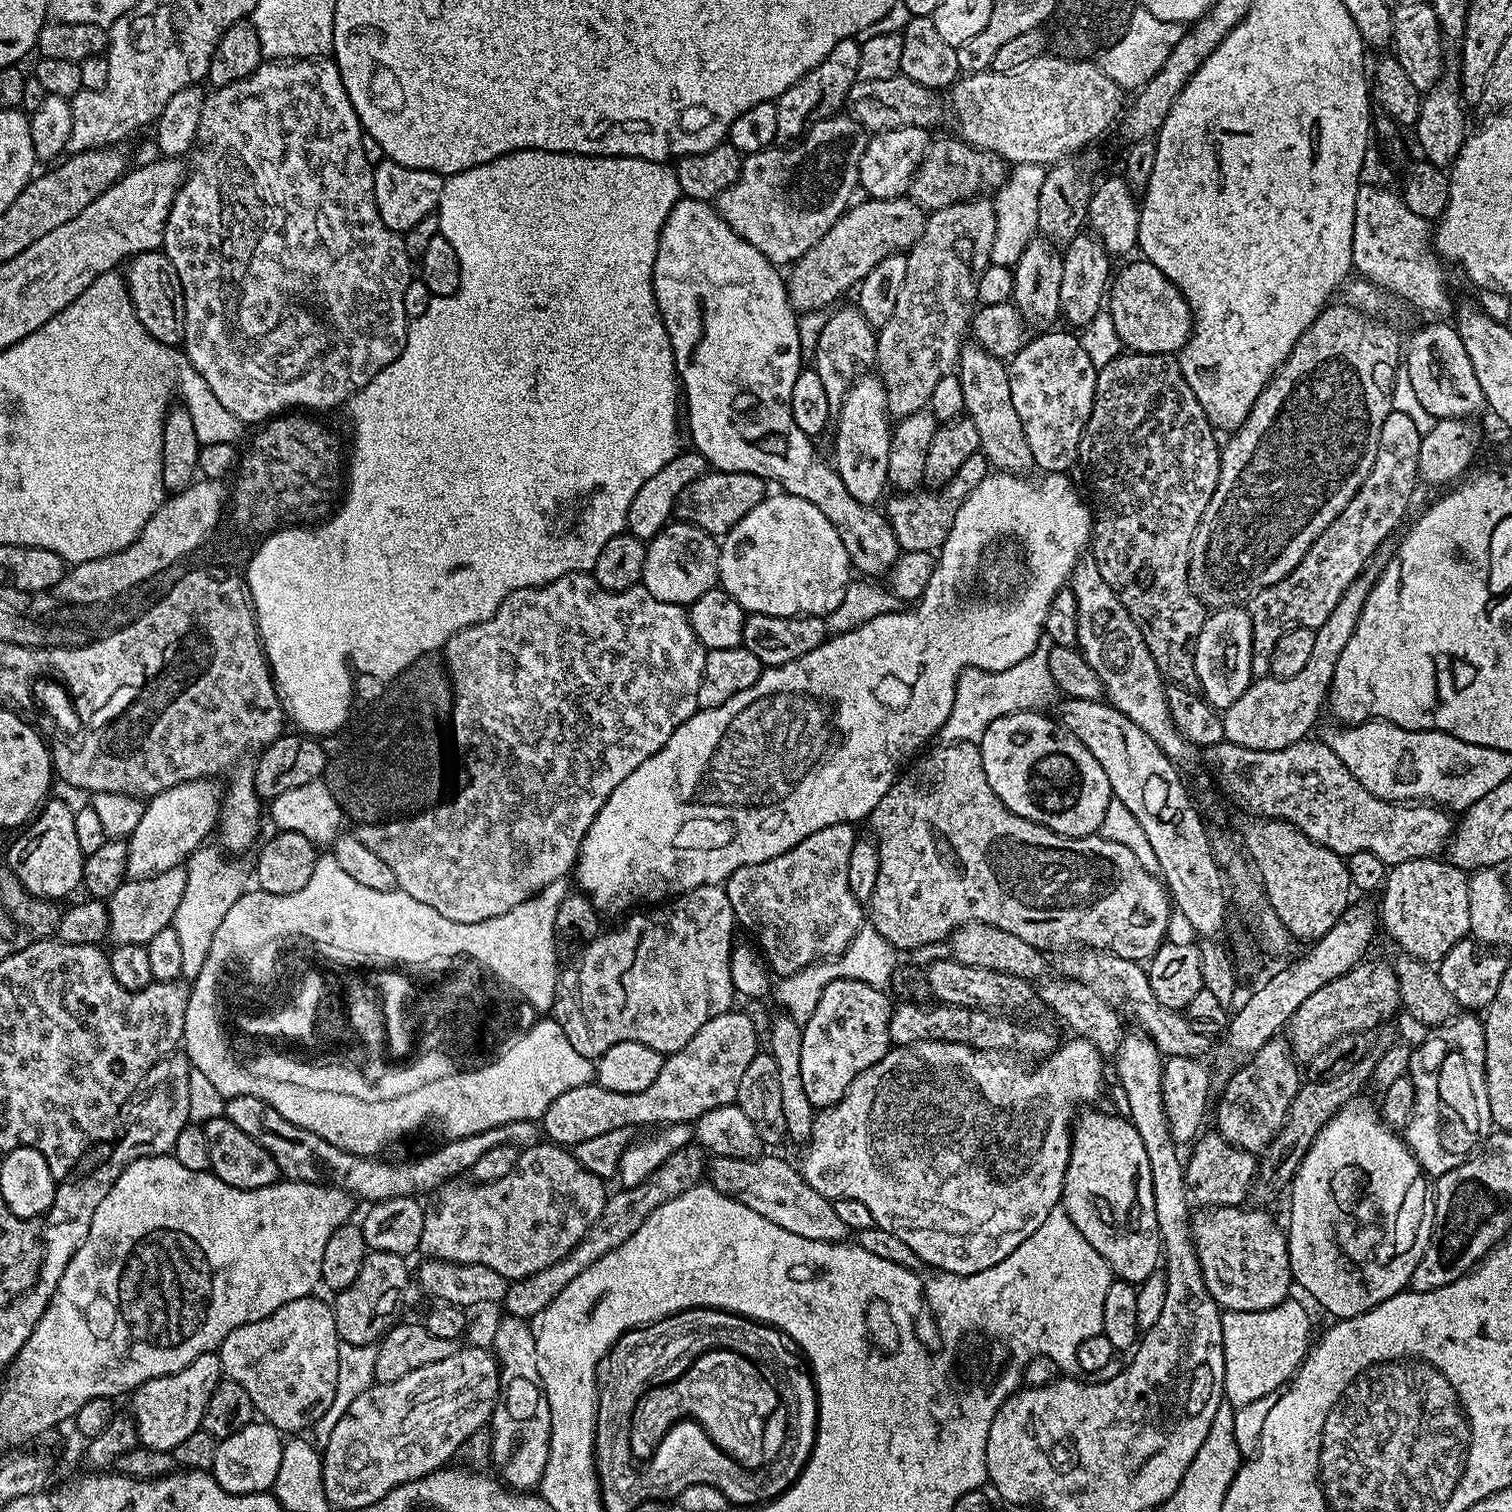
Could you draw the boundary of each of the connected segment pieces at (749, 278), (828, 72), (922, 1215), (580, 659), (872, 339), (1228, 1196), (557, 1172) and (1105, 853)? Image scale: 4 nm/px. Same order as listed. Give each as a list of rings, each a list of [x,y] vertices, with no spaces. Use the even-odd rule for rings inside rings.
[[[681,198],[676,201],[676,205],[670,210],[670,214],[666,218],[666,222],[662,226],[662,234],[660,235],[660,241],[658,242],[658,254],[654,258],[654,274],[652,275],[652,285],[654,286],[654,298],[656,299],[656,305],[660,311],[660,317],[662,322],[666,326],[666,334],[670,334],[670,342],[672,343],[672,349],[674,350],[674,358],[676,359],[676,374],[679,380],[679,383],[682,385],[682,392],[688,395],[688,428],[692,431],[692,444],[691,447],[695,451],[699,452],[705,457],[707,463],[711,465],[713,469],[717,472],[749,472],[755,476],[763,476],[765,481],[772,482],[772,480],[777,480],[781,484],[783,491],[790,496],[797,496],[798,498],[806,498],[806,502],[814,502],[814,506],[818,506],[818,510],[822,510],[822,514],[826,514],[826,518],[830,518],[830,522],[834,526],[834,530],[838,530],[838,538],[842,538],[842,546],[846,546],[846,554],[850,558],[853,569],[857,573],[863,574],[868,578],[880,578],[885,574],[891,572],[892,568],[896,564],[896,560],[902,555],[902,549],[898,538],[894,538],[894,530],[892,529],[892,524],[888,521],[887,515],[879,507],[863,504],[858,502],[858,498],[852,497],[852,495],[846,490],[846,486],[842,486],[842,478],[837,474],[835,467],[831,463],[828,464],[823,460],[822,457],[816,453],[816,448],[814,445],[813,437],[802,434],[802,430],[798,430],[798,426],[794,422],[794,414],[792,413],[792,407],[790,406],[790,398],[792,397],[792,391],[794,390],[794,382],[798,382],[798,374],[802,370],[802,353],[800,351],[800,330],[798,327],[798,313],[795,308],[792,307],[790,301],[788,301],[788,285],[786,283],[785,277],[780,276],[781,269],[777,265],[770,263],[764,255],[762,255],[758,249],[754,246],[750,246],[750,242],[746,242],[740,237],[736,231],[730,227],[729,224],[720,216],[720,213],[716,211],[715,207],[707,200],[692,200],[687,198]]]
[[[855,38],[838,42],[818,66],[814,66],[798,82],[794,82],[775,100],[778,114],[776,144],[795,146],[803,140],[804,135],[818,122],[835,116],[844,108],[844,100],[858,80],[858,54],[860,43]]]
[[[1071,1039],[1057,1052],[1050,1053],[1041,1064],[1028,1069],[1003,1064],[1002,1061],[988,1056],[992,1054],[973,1048],[971,1044],[927,1040],[901,1048],[893,1046],[881,1060],[870,1066],[870,1070],[862,1070],[862,1074],[858,1074],[854,1082],[850,1082],[846,1094],[833,1108],[817,1111],[812,1134],[806,1140],[808,1149],[804,1152],[804,1161],[799,1161],[798,1164],[800,1173],[827,1200],[854,1198],[862,1202],[862,1206],[870,1210],[873,1225],[890,1231],[902,1242],[906,1242],[925,1265],[933,1264],[936,1267],[933,1269],[952,1272],[956,1276],[969,1276],[982,1270],[990,1270],[990,1266],[998,1266],[1002,1258],[1014,1254],[1014,1250],[1018,1250],[1018,1246],[1022,1246],[1022,1242],[1026,1242],[1026,1238],[1030,1238],[1030,1234],[1034,1234],[1034,1230],[1038,1230],[1038,1226],[1042,1226],[1042,1222],[1046,1222],[1049,1214],[1061,1203],[1072,1149],[1074,1117],[1081,1106],[1091,1105],[1088,1103],[1100,1096],[1100,1087],[1104,1084],[1105,1057],[1100,1055],[1100,1051],[1090,1041]]]
[[[571,572],[554,582],[542,585],[540,588],[519,588],[514,590],[500,603],[496,613],[490,618],[486,618],[486,622],[478,622],[474,626],[458,630],[458,634],[451,636],[448,639],[448,643],[442,649],[442,655],[444,663],[448,665],[448,678],[452,681],[450,740],[451,743],[452,740],[456,743],[457,750],[464,755],[464,764],[468,767],[468,780],[472,784],[466,785],[453,800],[445,799],[437,804],[435,808],[430,808],[426,812],[419,812],[417,816],[405,816],[403,820],[386,820],[382,824],[361,824],[355,829],[354,835],[362,842],[362,846],[367,846],[368,849],[374,850],[374,854],[378,854],[378,858],[382,858],[382,862],[386,862],[386,866],[390,866],[390,870],[394,870],[396,888],[399,891],[410,894],[418,902],[426,902],[426,906],[430,906],[434,910],[451,914],[456,918],[462,917],[465,924],[473,924],[474,922],[482,922],[486,918],[498,918],[498,914],[506,914],[506,910],[518,906],[523,900],[528,899],[537,892],[541,892],[546,886],[554,883],[555,880],[565,879],[575,869],[576,859],[580,856],[582,842],[586,838],[586,834],[590,830],[598,810],[602,810],[606,798],[610,798],[610,794],[614,794],[614,786],[618,786],[618,782],[622,782],[629,774],[634,774],[634,770],[638,770],[638,766],[642,766],[642,762],[646,762],[646,758],[658,754],[658,750],[662,750],[662,746],[666,746],[670,734],[674,734],[674,730],[678,730],[678,726],[682,726],[682,722],[686,722],[698,710],[696,695],[698,694],[698,686],[702,682],[706,649],[704,643],[694,634],[694,630],[688,621],[688,613],[681,605],[662,602],[658,598],[654,598],[654,594],[650,594],[650,590],[646,590],[643,586],[627,588],[621,592],[611,592],[602,587],[596,581],[595,576],[587,572]]]
[[[837,307],[837,312],[827,313],[822,334],[818,334],[818,346],[814,357],[814,370],[818,378],[822,378],[822,386],[826,389],[826,398],[830,402],[833,414],[839,413],[844,402],[844,395],[851,390],[853,382],[861,376],[867,376],[876,366],[877,329],[861,314],[859,308]]]
[[[1208,1131],[1191,1145],[1192,1153],[1186,1156],[1184,1180],[1188,1183],[1191,1199],[1195,1203],[1197,1200],[1205,1209],[1235,1208],[1243,1205],[1249,1199],[1252,1183],[1256,1181],[1257,1157],[1246,1150],[1235,1148],[1219,1132]]]
[[[541,1142],[520,1152],[514,1170],[510,1170],[510,1174],[506,1174],[506,1178],[498,1178],[489,1184],[477,1184],[468,1178],[457,1178],[446,1181],[441,1188],[431,1193],[424,1204],[424,1225],[422,1226],[419,1251],[424,1252],[425,1257],[433,1260],[490,1266],[490,1270],[498,1270],[498,1274],[505,1276],[509,1282],[521,1280],[530,1274],[538,1274],[538,1270],[546,1270],[546,1266],[554,1266],[554,1262],[566,1258],[566,1254],[570,1254],[570,1250],[574,1250],[578,1246],[578,1242],[582,1242],[582,1238],[588,1233],[590,1226],[594,1226],[594,1222],[598,1222],[604,1209],[604,1203],[610,1195],[609,1189],[604,1189],[604,1184],[605,1181],[601,1177],[590,1174],[590,1170],[586,1170],[579,1164],[575,1155],[567,1147],[551,1142]]]
[[[967,740],[966,742],[954,742],[953,744],[945,744],[943,742],[937,743],[937,748],[929,747],[919,758],[913,759],[897,776],[896,780],[890,786],[888,793],[882,798],[882,802],[878,802],[876,809],[872,811],[870,817],[870,825],[872,824],[871,835],[874,837],[876,845],[878,846],[878,882],[874,886],[874,894],[870,901],[870,924],[871,927],[878,930],[878,934],[882,934],[882,938],[886,938],[886,942],[890,942],[892,947],[897,950],[903,948],[924,948],[927,944],[936,944],[939,940],[947,941],[951,937],[952,931],[960,928],[963,924],[970,922],[982,922],[990,926],[998,926],[998,930],[1006,930],[1010,934],[1018,934],[1018,938],[1022,938],[1022,942],[1030,942],[1030,946],[1039,948],[1041,950],[1065,950],[1073,946],[1083,946],[1085,948],[1096,948],[1098,951],[1112,952],[1118,955],[1119,958],[1135,960],[1139,962],[1147,962],[1151,960],[1153,954],[1160,948],[1160,945],[1165,943],[1168,932],[1168,908],[1170,912],[1170,897],[1162,883],[1159,875],[1146,871],[1142,866],[1142,862],[1138,862],[1138,858],[1134,858],[1134,853],[1126,846],[1122,846],[1122,842],[1110,842],[1104,840],[1099,834],[1094,836],[1063,836],[1054,830],[1050,830],[1046,826],[1042,826],[1038,822],[1030,822],[1030,818],[1022,818],[1018,814],[1014,814],[1002,802],[1002,798],[998,798],[998,794],[994,794],[994,790],[990,786],[990,782],[986,782],[986,770],[982,766],[982,754],[980,753],[979,743]]]

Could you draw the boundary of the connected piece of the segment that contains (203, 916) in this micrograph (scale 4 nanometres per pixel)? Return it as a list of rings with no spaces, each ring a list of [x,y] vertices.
[[[208,847],[196,848],[186,861],[186,890],[182,890],[182,900],[178,902],[178,910],[170,925],[178,934],[178,943],[182,946],[180,975],[188,982],[195,980],[198,970],[202,970],[202,965],[206,962],[206,954],[210,954],[210,942],[214,938],[214,930],[218,930],[218,926],[222,926],[222,918],[226,918],[230,906],[234,906],[234,902],[238,902],[238,898],[243,896],[246,891],[244,876],[240,873],[239,866],[231,864],[227,860],[229,857],[219,847],[216,847],[217,849]]]

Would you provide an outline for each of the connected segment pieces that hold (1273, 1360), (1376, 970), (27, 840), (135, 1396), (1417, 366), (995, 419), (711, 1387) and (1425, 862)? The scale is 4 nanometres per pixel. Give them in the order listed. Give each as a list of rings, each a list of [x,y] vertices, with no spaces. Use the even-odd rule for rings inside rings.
[[[1284,1306],[1264,1311],[1223,1311],[1222,1338],[1224,1358],[1224,1394],[1227,1403],[1236,1400],[1236,1408],[1268,1395],[1268,1388],[1279,1391],[1288,1379],[1284,1376]]]
[[[1361,962],[1353,966],[1345,976],[1332,980],[1326,986],[1314,990],[1302,1006],[1289,1018],[1286,1039],[1292,1056],[1297,1062],[1313,1060],[1319,1052],[1329,1048],[1338,1038],[1364,1034],[1383,1025],[1397,1011],[1401,1011],[1400,991],[1395,967],[1388,964]]]
[[[49,799],[39,809],[35,819],[9,846],[6,867],[16,875],[18,882],[28,895],[39,896],[42,900],[60,902],[63,896],[68,896],[76,887],[77,889],[81,887],[85,855],[78,846],[78,837],[74,830],[76,813],[73,805],[68,805],[64,800],[51,800]]]
[[[203,1352],[182,1370],[154,1378],[131,1393],[130,1415],[136,1421],[136,1435],[139,1443],[150,1450],[171,1452],[178,1442],[190,1438],[190,1434],[201,1431],[204,1422],[206,1402],[220,1384],[222,1369],[216,1352]]]
[[[1438,322],[1442,324],[1428,324],[1425,328],[1420,328],[1412,336],[1412,341],[1407,341],[1406,344],[1406,367],[1409,372],[1411,385],[1414,386],[1414,391],[1418,396],[1419,402],[1425,409],[1430,413],[1430,415],[1435,416],[1439,419],[1458,419],[1460,417],[1470,418],[1476,408],[1483,409],[1485,407],[1484,395],[1482,394],[1482,386],[1478,386],[1478,377],[1474,374],[1474,366],[1470,366],[1470,354],[1466,354],[1466,346],[1462,346],[1462,338],[1460,337],[1459,331],[1455,327],[1452,328],[1450,325],[1446,324],[1448,322]]]
[[[968,342],[960,350],[958,375],[962,382],[964,412],[978,430],[980,451],[988,459],[989,465],[1001,472],[1031,473],[1034,465],[1030,446],[1022,431],[1022,421],[1014,410],[1014,398],[1010,398],[1010,378],[1005,361],[982,350],[982,346],[975,342]]]
[[[704,1352],[678,1379],[650,1388],[638,1402],[630,1426],[630,1450],[633,1457],[645,1462],[676,1423],[692,1420],[699,1423],[713,1442],[742,1467],[759,1468],[766,1460],[764,1431],[768,1428],[772,1411],[778,1408],[775,1387],[769,1377],[763,1374],[757,1365],[737,1352]]]
[[[1425,858],[1391,865],[1378,903],[1378,920],[1401,953],[1415,960],[1438,962],[1470,933],[1469,873],[1444,858]]]

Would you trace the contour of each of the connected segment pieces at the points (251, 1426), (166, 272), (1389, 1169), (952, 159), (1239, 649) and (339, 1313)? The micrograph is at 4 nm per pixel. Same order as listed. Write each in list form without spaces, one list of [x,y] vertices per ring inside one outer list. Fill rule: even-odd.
[[[253,1420],[237,1434],[219,1441],[211,1471],[215,1480],[230,1494],[266,1492],[275,1487],[285,1441],[280,1430],[265,1420]]]
[[[162,250],[143,252],[127,261],[126,283],[132,299],[134,310],[138,314],[138,322],[146,326],[146,330],[158,342],[169,346],[180,346],[184,342],[186,326],[186,302],[182,282],[178,278],[178,270],[174,270],[174,262]]]
[[[1364,1099],[1351,1100],[1328,1119],[1326,1126],[1322,1126],[1320,1133],[1313,1138],[1310,1150],[1302,1158],[1302,1162],[1298,1166],[1290,1185],[1292,1205],[1288,1208],[1286,1235],[1293,1281],[1299,1287],[1301,1284],[1336,1320],[1349,1320],[1358,1314],[1366,1314],[1374,1306],[1386,1302],[1386,1298],[1396,1296],[1411,1285],[1414,1266],[1418,1266],[1418,1262],[1430,1242],[1434,1210],[1436,1209],[1434,1192],[1430,1187],[1430,1180],[1425,1173],[1424,1167],[1416,1161],[1411,1148],[1404,1143],[1403,1139],[1381,1120],[1377,1105],[1375,1103],[1371,1104],[1370,1101]]]
[[[933,139],[928,145],[928,153],[924,161],[912,175],[910,198],[925,210],[945,208],[963,200],[979,197],[981,194],[995,193],[1004,185],[1010,175],[1009,165],[1000,156],[981,148],[974,148],[965,140]]]
[[[1247,607],[1217,608],[1205,619],[1196,639],[1194,666],[1202,695],[1213,708],[1229,708],[1247,690],[1252,674],[1252,623]]]
[[[369,1251],[368,1257],[362,1262],[362,1270],[358,1270],[358,1278],[354,1278],[354,1282],[350,1282],[350,1286],[346,1286],[341,1292],[335,1293],[334,1299],[331,1301],[336,1333],[343,1343],[354,1346],[376,1344],[383,1340],[385,1333],[401,1319],[400,1311],[403,1310],[404,1299],[408,1296],[408,1284],[410,1288],[408,1263],[409,1261],[405,1257],[398,1254]]]

